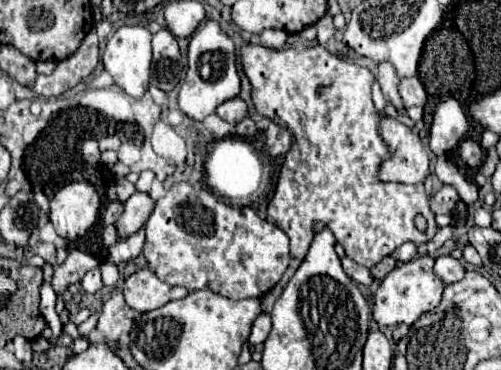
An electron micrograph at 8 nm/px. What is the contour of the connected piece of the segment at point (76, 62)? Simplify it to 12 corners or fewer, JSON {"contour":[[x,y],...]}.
{"contour":[[89,31],[79,49],[39,75],[33,91],[57,97],[99,63],[99,41]]}

